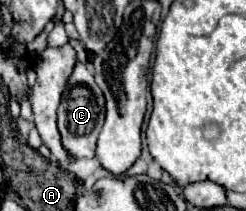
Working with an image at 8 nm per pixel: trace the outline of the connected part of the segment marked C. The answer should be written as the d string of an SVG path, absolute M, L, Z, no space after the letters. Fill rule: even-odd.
M77 62L75 70L67 82L67 88L63 92L59 110L57 110L57 126L59 126L61 142L63 142L63 148L67 150L67 154L73 158L93 158L95 156L95 142L101 132L103 120L105 120L103 92L97 88L93 74L87 70L87 66Z

